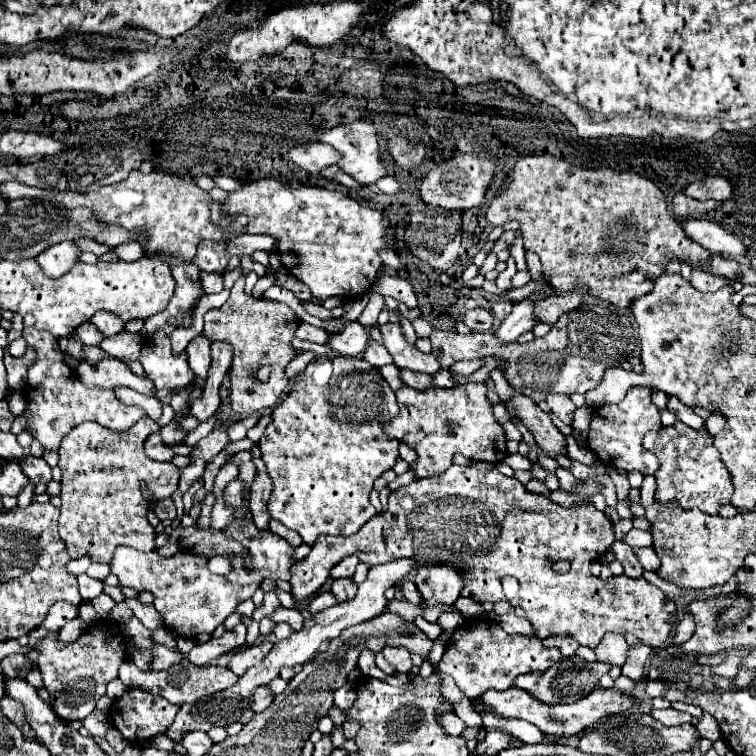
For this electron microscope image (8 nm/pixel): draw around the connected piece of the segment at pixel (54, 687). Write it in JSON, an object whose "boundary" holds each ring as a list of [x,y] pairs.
{"boundary":[[[102,620],[94,628],[86,630],[74,642],[62,642],[58,632],[48,632],[30,650],[38,652],[38,668],[42,682],[50,692],[50,704],[56,716],[66,722],[84,720],[94,708],[100,696],[106,694],[106,684],[118,678],[118,668],[128,660],[128,642],[124,642],[120,624],[114,620]]]}

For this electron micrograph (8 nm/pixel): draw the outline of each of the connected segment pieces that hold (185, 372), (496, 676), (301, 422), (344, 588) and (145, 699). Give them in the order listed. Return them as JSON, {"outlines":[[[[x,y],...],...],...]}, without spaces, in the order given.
{"outlines":[[[[156,332],[154,340],[150,340],[154,348],[142,346],[140,362],[148,374],[148,378],[156,384],[156,388],[180,390],[194,382],[194,374],[188,366],[188,356],[182,352],[180,356],[172,356],[170,340],[166,334]]],[[[466,620],[448,640],[438,670],[452,676],[456,686],[466,698],[476,698],[488,688],[506,690],[512,686],[518,674],[542,672],[554,666],[562,658],[558,648],[546,648],[538,636],[514,634],[508,636],[500,626],[490,620]]],[[[320,356],[314,362],[310,362],[310,366],[296,378],[292,390],[288,392],[288,396],[280,402],[280,406],[276,406],[276,410],[272,410],[274,422],[266,428],[266,432],[262,434],[258,446],[262,450],[262,460],[266,464],[266,472],[272,478],[272,494],[270,494],[270,502],[268,502],[268,514],[270,518],[282,522],[284,526],[296,530],[304,544],[312,546],[316,542],[318,536],[322,534],[330,534],[330,536],[350,536],[356,534],[356,530],[360,530],[360,526],[364,526],[364,522],[368,522],[368,518],[372,518],[376,514],[374,506],[368,500],[368,494],[372,490],[372,484],[376,478],[382,476],[382,472],[390,470],[396,460],[398,460],[398,440],[392,440],[390,436],[384,434],[384,424],[392,418],[398,416],[398,402],[396,402],[396,394],[394,390],[388,386],[388,382],[384,380],[384,376],[380,374],[380,370],[372,364],[368,364],[362,356]]],[[[340,578],[332,582],[332,594],[336,596],[338,602],[352,600],[356,596],[356,584],[350,578]]],[[[126,690],[112,706],[110,718],[120,734],[134,746],[166,734],[180,706],[170,704],[166,698],[144,694],[142,690]]]]}

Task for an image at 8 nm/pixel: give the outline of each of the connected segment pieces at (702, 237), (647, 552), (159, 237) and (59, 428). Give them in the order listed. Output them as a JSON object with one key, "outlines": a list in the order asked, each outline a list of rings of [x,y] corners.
{"outlines":[[[[688,218],[682,220],[680,226],[688,234],[688,238],[692,238],[694,242],[698,242],[714,254],[728,254],[730,258],[740,258],[746,254],[746,246],[716,222]]],[[[642,546],[642,548],[632,548],[634,550],[634,554],[636,554],[636,558],[640,560],[640,564],[646,568],[646,570],[654,570],[656,572],[656,566],[660,564],[660,560],[658,560],[658,556],[656,556],[656,552],[654,552],[654,548],[652,546]]],[[[140,170],[132,172],[126,180],[112,186],[102,186],[96,192],[88,192],[86,206],[92,210],[94,218],[104,226],[122,226],[128,232],[136,232],[142,240],[144,254],[158,256],[162,262],[178,260],[192,262],[196,256],[196,246],[200,240],[224,240],[230,238],[210,222],[210,196],[202,192],[192,180],[180,178],[166,172],[142,174]]],[[[24,328],[24,340],[28,346],[34,346],[38,356],[36,362],[28,368],[28,426],[26,430],[32,432],[32,436],[50,450],[58,450],[60,440],[78,424],[92,420],[98,422],[104,428],[126,432],[132,428],[140,418],[146,414],[140,408],[122,404],[116,400],[112,390],[100,390],[100,388],[84,388],[82,382],[76,378],[76,374],[65,362],[62,362],[62,354],[58,352],[58,340],[52,338],[52,334],[36,328]]]]}

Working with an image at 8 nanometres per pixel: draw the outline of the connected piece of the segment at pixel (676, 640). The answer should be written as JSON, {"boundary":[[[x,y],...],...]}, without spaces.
{"boundary":[[[684,616],[684,618],[678,622],[676,630],[674,630],[672,644],[682,644],[682,642],[686,642],[686,640],[694,634],[694,628],[696,628],[696,624],[694,624],[688,616]]]}

